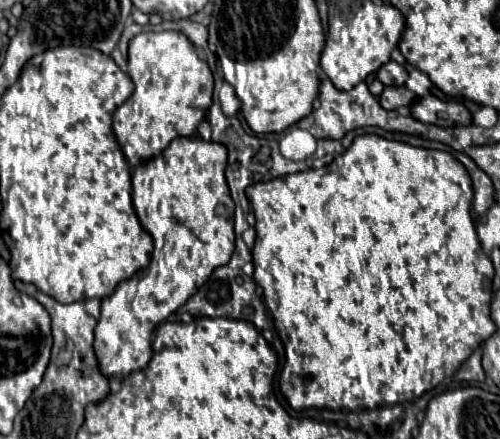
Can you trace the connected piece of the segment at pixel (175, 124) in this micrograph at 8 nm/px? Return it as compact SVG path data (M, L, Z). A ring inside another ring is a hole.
M143 31L135 35L129 41L129 53L127 53L127 73L133 79L135 91L133 95L117 107L113 113L113 131L117 135L117 141L129 161L131 167L137 167L141 161L147 161L151 157L157 157L175 137L187 135L193 137L199 123L205 119L211 107L213 97L213 75L209 65L199 59L195 45L179 31Z

